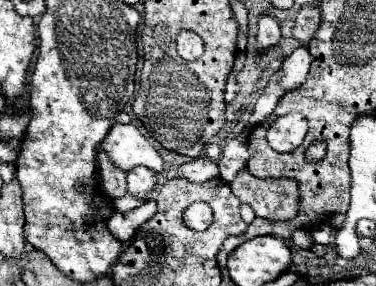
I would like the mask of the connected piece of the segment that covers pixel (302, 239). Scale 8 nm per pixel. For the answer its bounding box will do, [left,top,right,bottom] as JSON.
[291,232,315,250]

